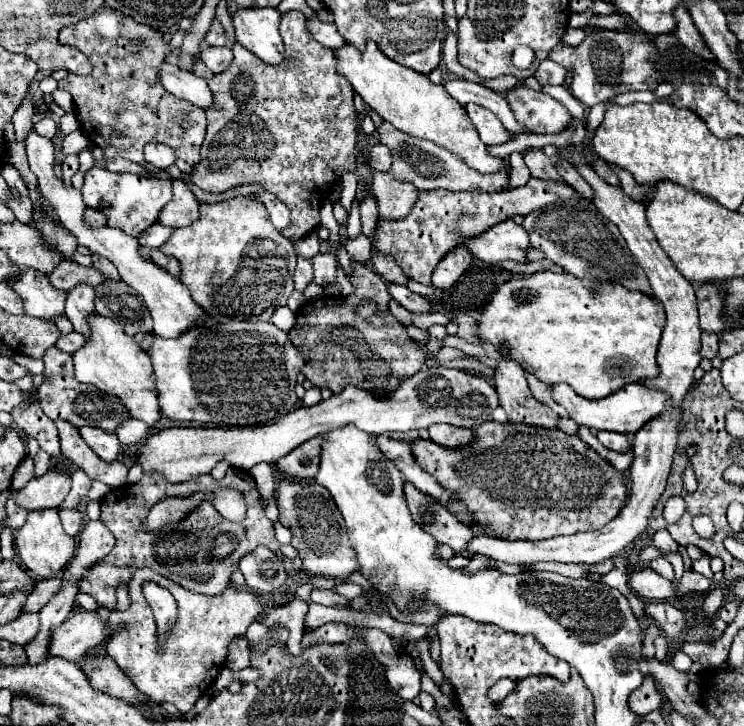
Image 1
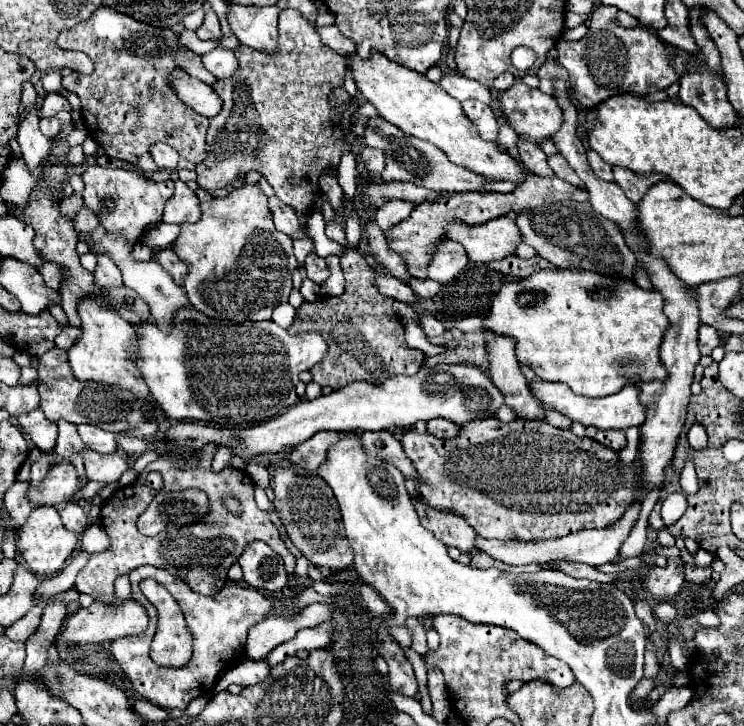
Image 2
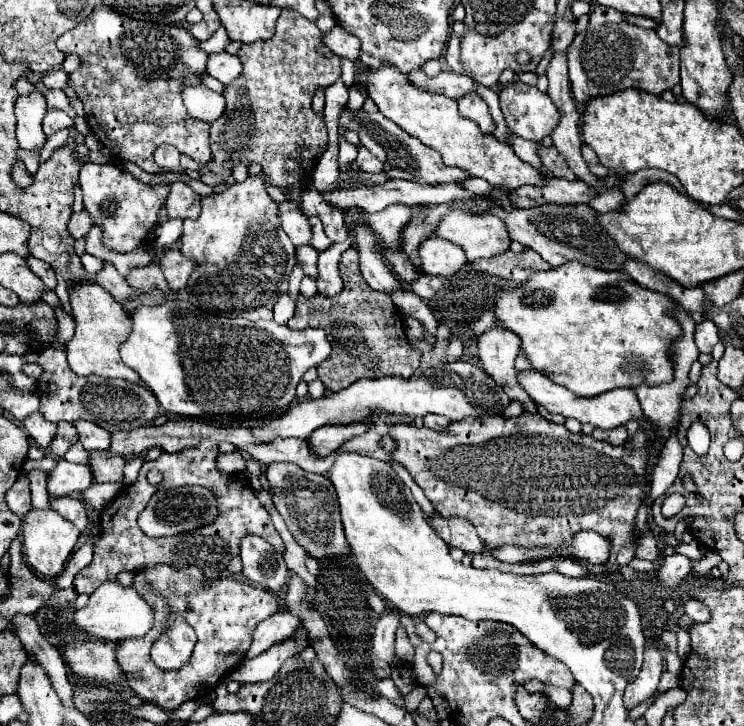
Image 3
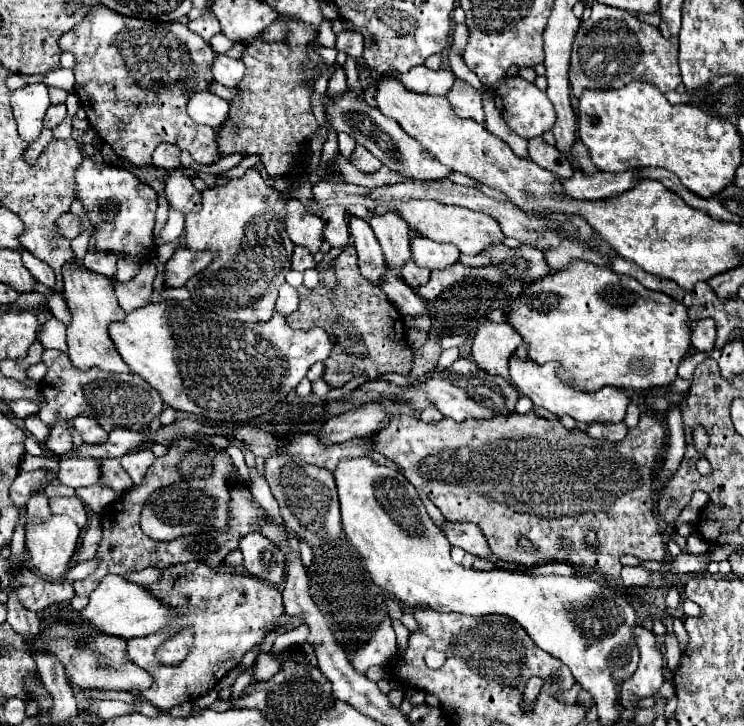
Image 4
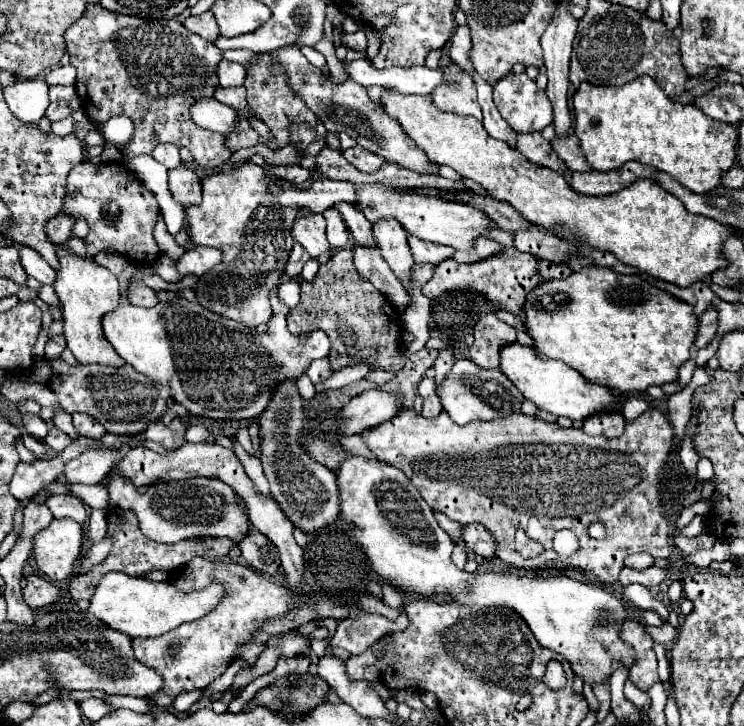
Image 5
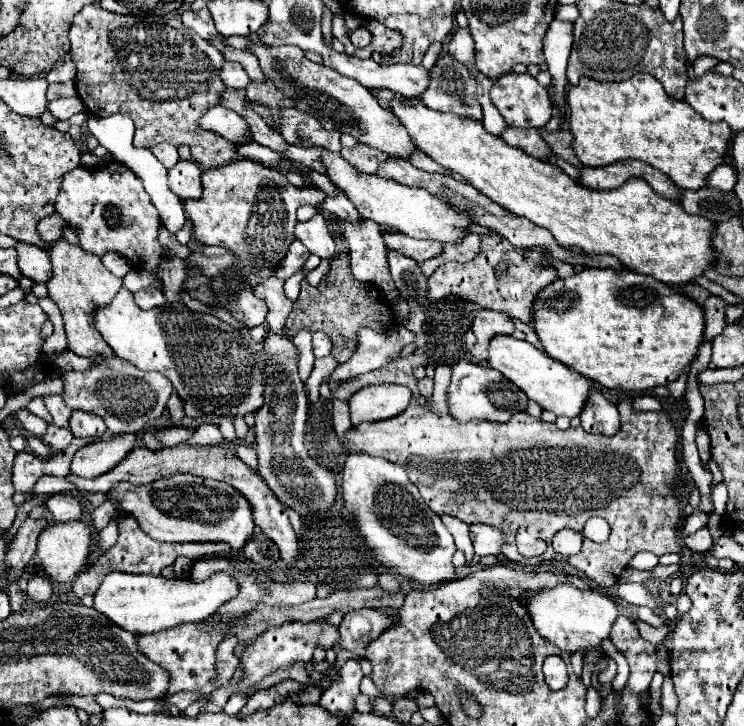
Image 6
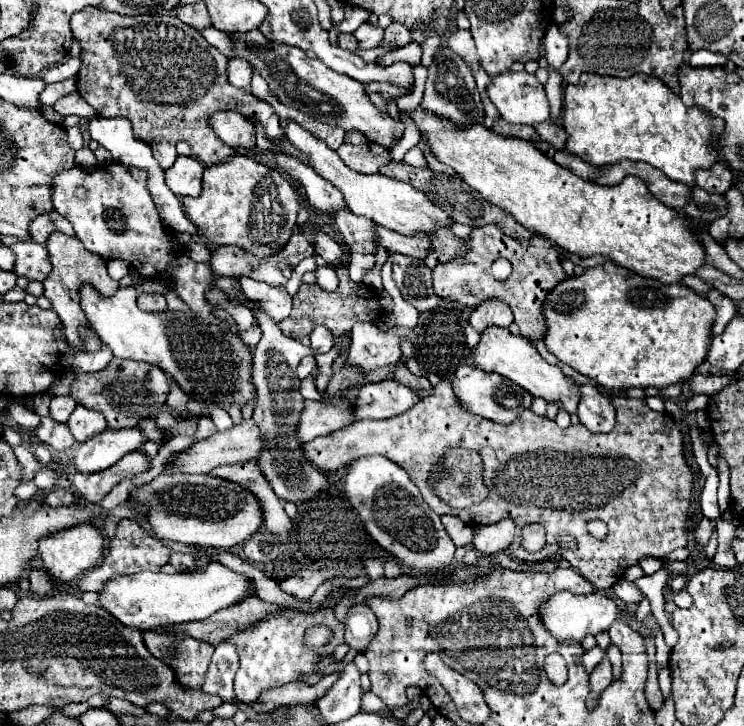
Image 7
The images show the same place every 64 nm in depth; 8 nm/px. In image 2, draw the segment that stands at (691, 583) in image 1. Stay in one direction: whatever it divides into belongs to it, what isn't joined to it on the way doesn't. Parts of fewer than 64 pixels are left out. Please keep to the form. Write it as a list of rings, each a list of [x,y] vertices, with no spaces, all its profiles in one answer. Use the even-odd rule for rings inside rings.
[[[681,536],[676,537],[675,546],[680,550],[680,556],[686,562],[686,580],[688,582],[694,582],[694,584],[708,582],[710,580],[710,574],[712,574],[712,566],[706,566],[706,568],[696,566],[694,556],[685,548],[684,539]]]

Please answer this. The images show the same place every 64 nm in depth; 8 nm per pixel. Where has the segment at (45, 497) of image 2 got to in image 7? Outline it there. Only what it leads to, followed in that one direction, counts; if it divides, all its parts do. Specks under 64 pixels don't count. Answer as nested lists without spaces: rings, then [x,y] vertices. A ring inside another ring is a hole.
[[[138,426],[124,428],[124,430],[106,428],[104,432],[94,434],[92,438],[88,438],[88,442],[78,446],[74,456],[76,470],[78,472],[104,470],[116,464],[124,454],[138,450],[144,442],[146,436]]]

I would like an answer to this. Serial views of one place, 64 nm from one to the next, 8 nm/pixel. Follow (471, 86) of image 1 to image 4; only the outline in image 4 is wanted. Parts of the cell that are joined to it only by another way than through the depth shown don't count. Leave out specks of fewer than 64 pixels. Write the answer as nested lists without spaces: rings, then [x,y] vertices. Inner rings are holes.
[[[416,66],[406,74],[400,72],[388,72],[384,76],[394,76],[402,82],[406,90],[418,92],[418,94],[446,94],[454,84],[454,74],[450,70],[430,70],[426,66]]]

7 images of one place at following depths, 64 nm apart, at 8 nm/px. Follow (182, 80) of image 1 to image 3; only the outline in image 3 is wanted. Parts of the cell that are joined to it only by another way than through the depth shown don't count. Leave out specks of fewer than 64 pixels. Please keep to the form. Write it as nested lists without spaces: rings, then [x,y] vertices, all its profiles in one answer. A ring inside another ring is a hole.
[[[204,84],[200,86],[184,86],[182,92],[184,104],[192,118],[200,118],[202,122],[212,124],[216,118],[224,114],[224,96],[208,90]]]

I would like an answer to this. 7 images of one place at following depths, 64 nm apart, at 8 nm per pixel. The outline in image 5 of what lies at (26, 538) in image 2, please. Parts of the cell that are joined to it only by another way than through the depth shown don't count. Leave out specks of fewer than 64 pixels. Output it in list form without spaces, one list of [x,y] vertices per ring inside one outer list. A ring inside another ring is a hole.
[[[68,518],[64,520],[52,520],[48,528],[40,530],[34,536],[34,558],[38,568],[54,582],[66,582],[72,578],[72,574],[80,568],[80,552],[82,552],[82,540],[84,540],[84,528],[78,522],[72,522]]]

